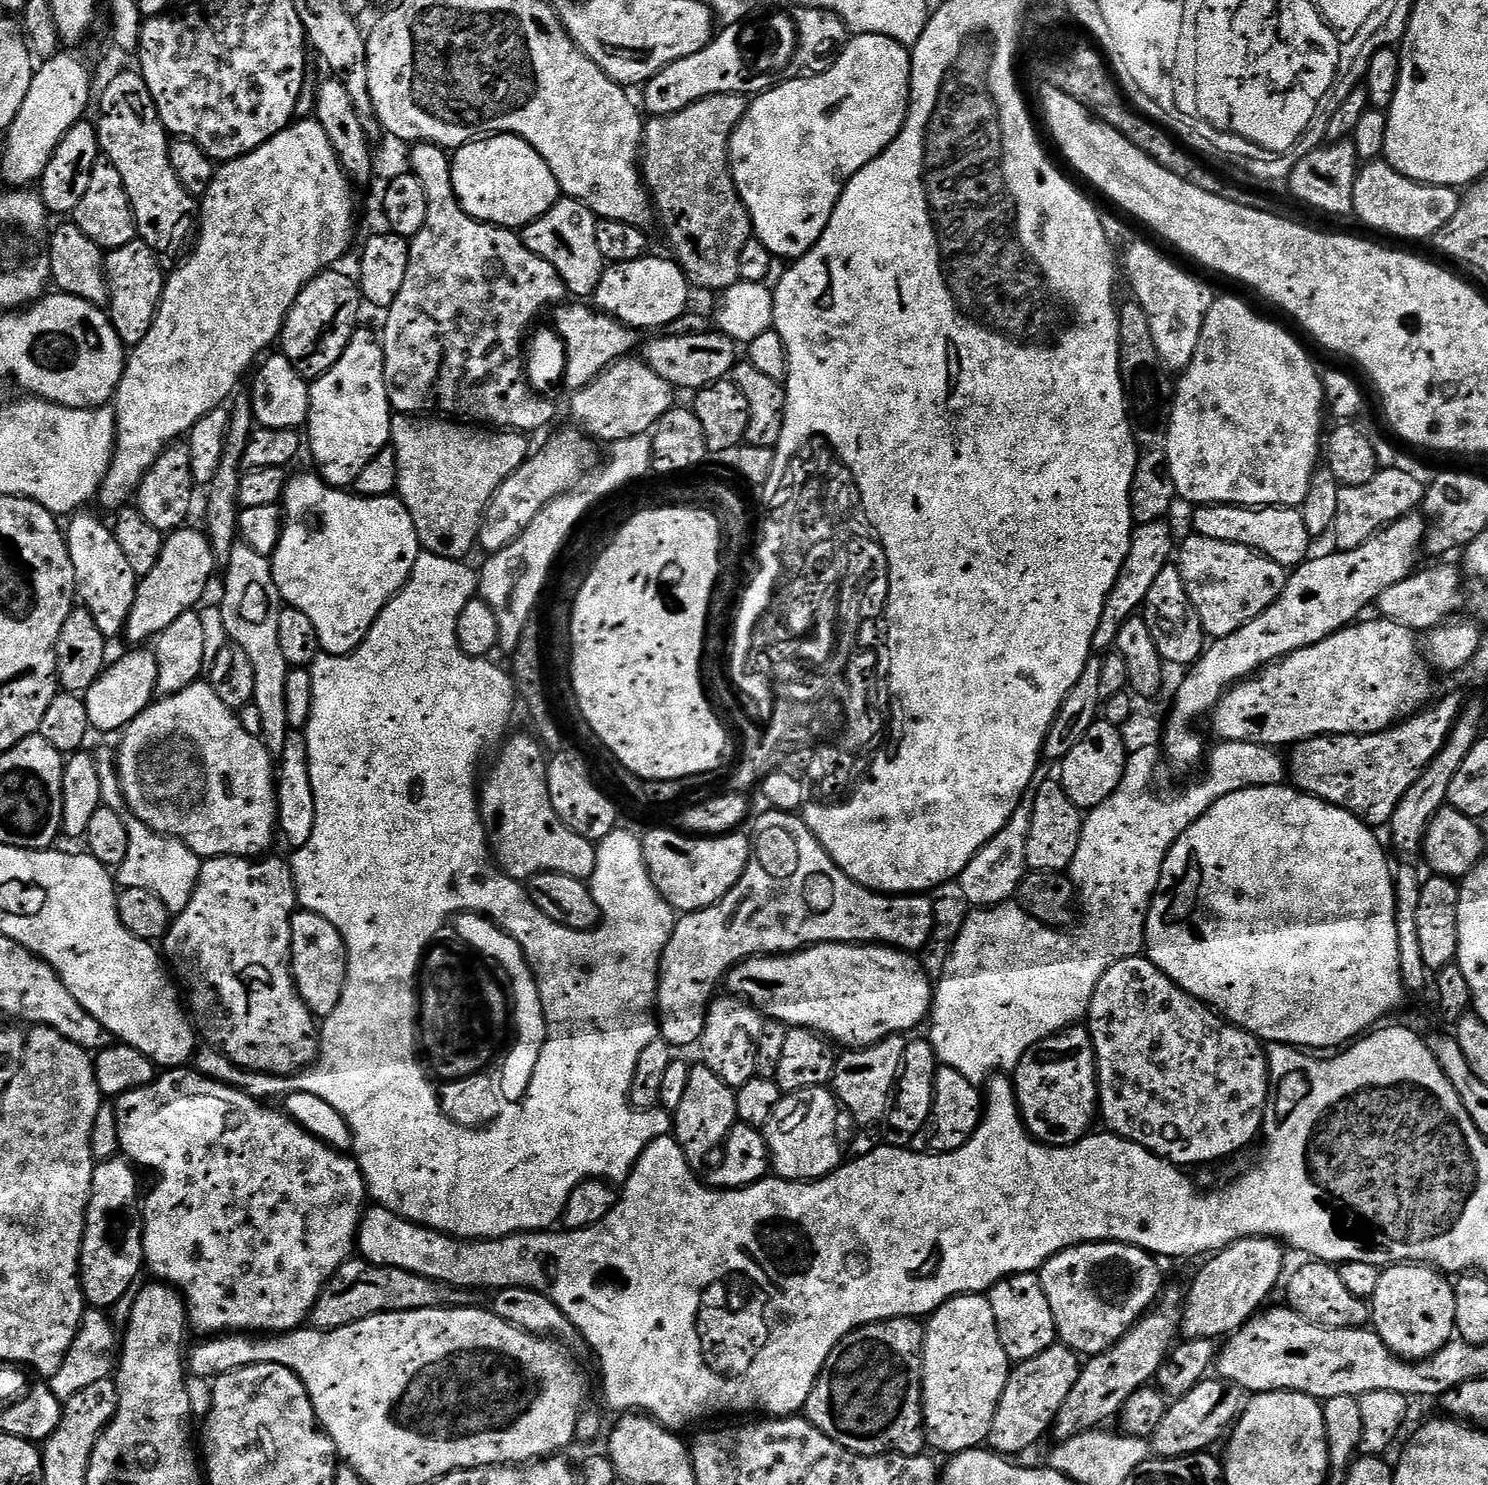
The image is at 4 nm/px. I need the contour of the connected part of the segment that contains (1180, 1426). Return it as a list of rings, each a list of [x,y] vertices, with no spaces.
[[[1205,1378],[1194,1390],[1185,1396],[1173,1399],[1158,1430],[1150,1437],[1150,1452],[1161,1460],[1173,1460],[1179,1456],[1194,1456],[1197,1452],[1211,1449],[1211,1444],[1220,1435],[1233,1427],[1234,1421],[1242,1411],[1242,1389],[1237,1384],[1229,1384],[1219,1378]]]

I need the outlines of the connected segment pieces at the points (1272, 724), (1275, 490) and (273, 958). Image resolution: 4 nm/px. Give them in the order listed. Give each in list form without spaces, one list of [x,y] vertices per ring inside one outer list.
[[[1368,619],[1351,623],[1314,646],[1291,652],[1283,660],[1261,668],[1255,676],[1232,685],[1210,713],[1215,739],[1295,746],[1301,740],[1313,740],[1315,736],[1369,736],[1385,732],[1401,718],[1415,716],[1433,699],[1434,677],[1433,669],[1422,655],[1421,645],[1420,648],[1416,645],[1417,633],[1393,620]]]
[[[1224,296],[1213,299],[1210,310],[1206,314],[1206,322],[1202,326],[1202,334],[1198,338],[1198,350],[1194,350],[1194,358],[1190,358],[1190,366],[1179,373],[1176,384],[1176,401],[1170,404],[1170,415],[1168,417],[1168,473],[1172,475],[1172,485],[1176,488],[1176,495],[1182,501],[1189,500],[1192,506],[1199,506],[1201,504],[1234,504],[1243,506],[1245,508],[1267,508],[1275,506],[1277,508],[1299,508],[1303,504],[1306,494],[1310,490],[1310,482],[1312,476],[1316,472],[1318,465],[1322,460],[1322,432],[1320,436],[1320,427],[1324,424],[1324,416],[1326,417],[1326,405],[1324,402],[1324,381],[1321,373],[1316,373],[1316,368],[1312,365],[1312,360],[1308,357],[1308,352],[1287,332],[1284,328],[1279,328],[1276,324],[1271,324],[1268,320],[1263,320],[1254,309],[1248,304],[1243,304],[1236,296]]]
[[[235,856],[205,859],[186,910],[175,913],[168,925],[162,952],[178,980],[180,975],[183,991],[189,992],[187,1007],[198,1025],[199,1035],[203,1039],[205,1036],[211,1047],[220,1049],[239,1068],[290,1076],[315,1064],[320,1054],[320,1033],[317,1017],[305,1006],[292,977],[290,922],[298,908],[292,869],[285,861],[283,864],[268,859],[259,862]]]

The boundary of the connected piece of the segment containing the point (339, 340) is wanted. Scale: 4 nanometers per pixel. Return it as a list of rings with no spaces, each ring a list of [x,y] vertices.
[[[340,270],[321,272],[302,289],[280,331],[279,351],[309,382],[329,372],[334,362],[342,358],[342,350],[346,350],[358,327],[362,297],[357,281],[336,271]]]

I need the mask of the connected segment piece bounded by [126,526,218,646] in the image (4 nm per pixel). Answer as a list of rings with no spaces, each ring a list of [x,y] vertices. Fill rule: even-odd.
[[[185,526],[167,533],[162,554],[158,554],[154,570],[150,570],[148,576],[139,577],[134,606],[130,610],[126,629],[127,639],[130,638],[136,643],[133,645],[143,645],[140,644],[143,640],[151,641],[181,614],[193,611],[208,588],[212,571],[217,571],[218,565],[207,535],[201,529],[199,532],[192,527]]]

